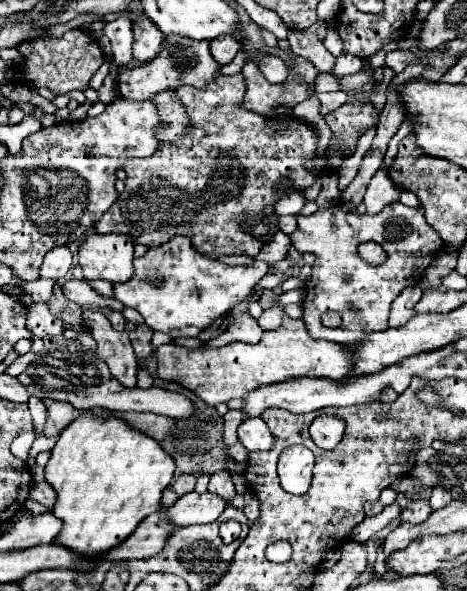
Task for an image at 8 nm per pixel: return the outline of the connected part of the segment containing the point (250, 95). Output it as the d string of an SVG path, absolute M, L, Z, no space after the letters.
M253 62L245 64L243 76L247 82L243 108L253 110L263 116L269 116L269 112L273 112L273 108L277 106L277 100L283 92L283 84L269 84L265 80L265 76L261 74L261 70Z

